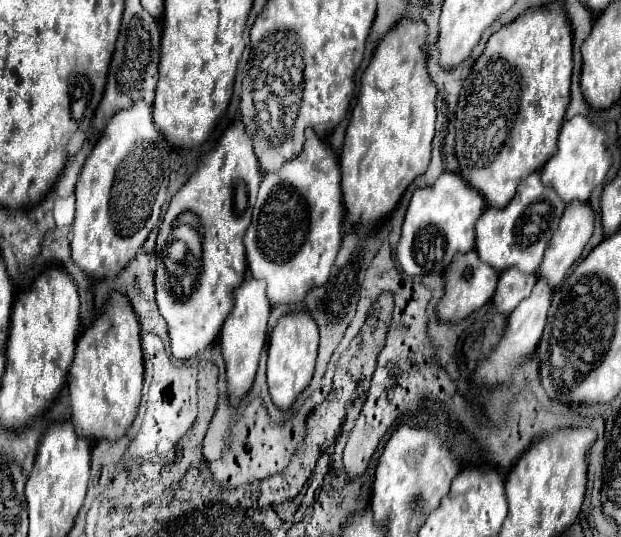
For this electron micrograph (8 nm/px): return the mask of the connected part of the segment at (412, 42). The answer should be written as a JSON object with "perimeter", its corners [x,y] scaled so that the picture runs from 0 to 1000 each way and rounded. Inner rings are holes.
{"perimeter":[[[646,35],[607,84],[601,106],[597,106],[597,117],[594,125],[588,128],[585,143],[581,143],[581,158],[578,158],[578,177],[575,177],[575,192],[565,207],[565,225],[562,225],[562,236],[556,244],[556,263],[552,263],[552,277],[549,277],[549,345],[552,345],[552,374],[556,374],[556,385],[559,385],[559,400],[568,415],[604,415],[610,412],[614,404],[626,400],[639,374],[646,371],[646,363],[652,359],[652,352],[659,348],[659,341],[681,326],[688,318],[688,307],[691,307],[691,292],[694,292],[694,263],[697,263],[697,244],[700,244],[700,181],[704,181],[704,162],[700,155],[694,151],[691,136],[688,136],[688,99],[681,91],[688,76],[688,47],[681,39],[668,39],[668,35]]]}

